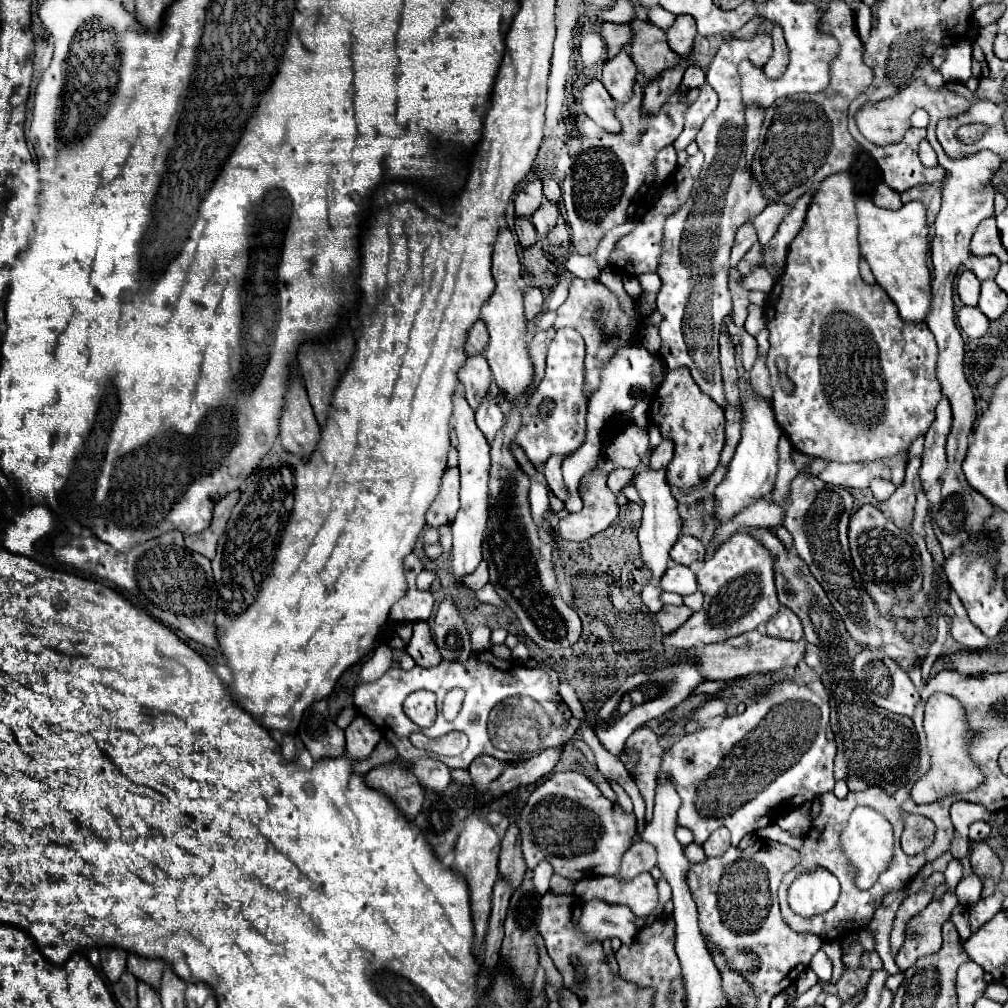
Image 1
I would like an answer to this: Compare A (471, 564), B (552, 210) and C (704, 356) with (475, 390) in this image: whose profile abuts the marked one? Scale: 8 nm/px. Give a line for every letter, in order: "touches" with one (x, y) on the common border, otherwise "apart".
A: touches (466, 397)
B: apart
C: apart

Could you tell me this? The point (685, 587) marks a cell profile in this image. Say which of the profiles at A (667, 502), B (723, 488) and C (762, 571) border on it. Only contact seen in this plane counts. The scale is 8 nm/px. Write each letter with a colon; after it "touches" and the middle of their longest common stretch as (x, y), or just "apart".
A: touches (664, 572)
B: apart
C: touches (696, 579)

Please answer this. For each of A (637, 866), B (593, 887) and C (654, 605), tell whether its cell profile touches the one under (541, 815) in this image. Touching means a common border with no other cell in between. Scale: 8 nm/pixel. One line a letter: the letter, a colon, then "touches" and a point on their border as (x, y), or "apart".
A: touches (622, 857)
B: touches (595, 876)
C: apart

